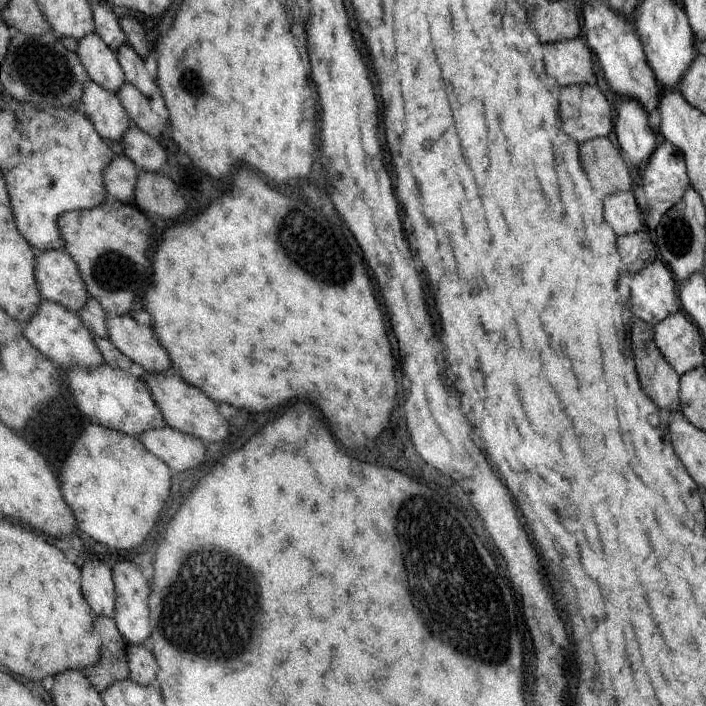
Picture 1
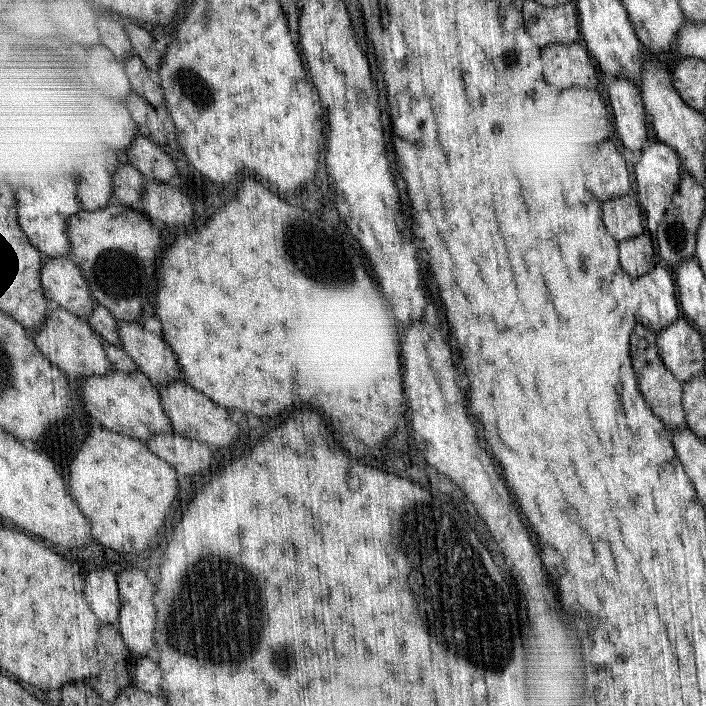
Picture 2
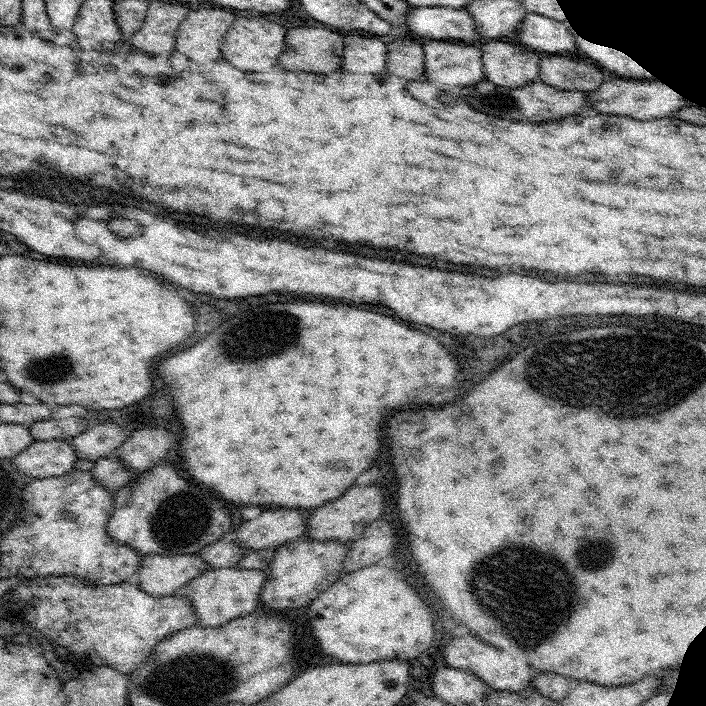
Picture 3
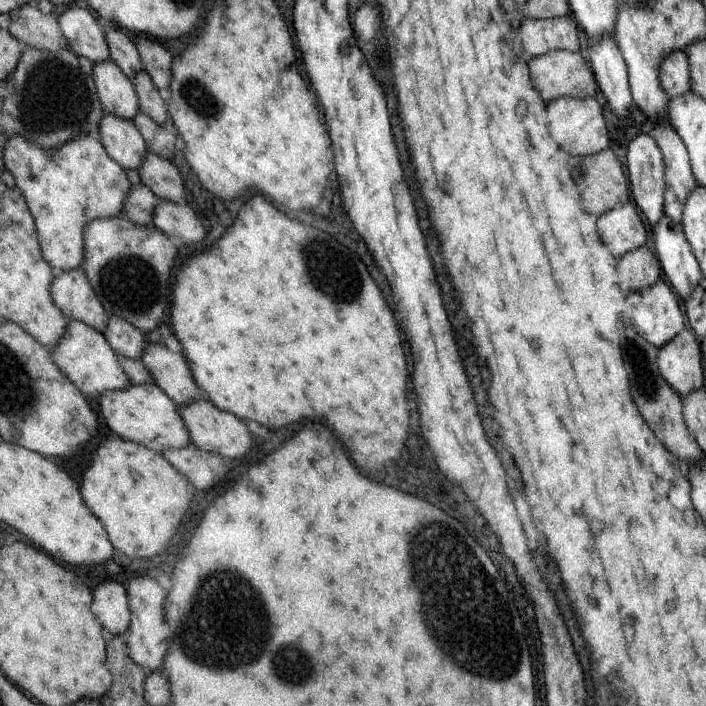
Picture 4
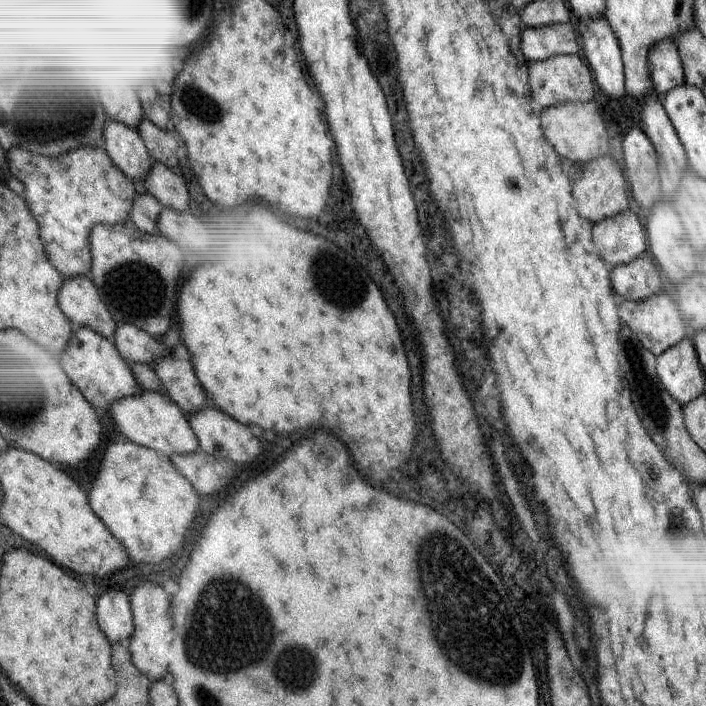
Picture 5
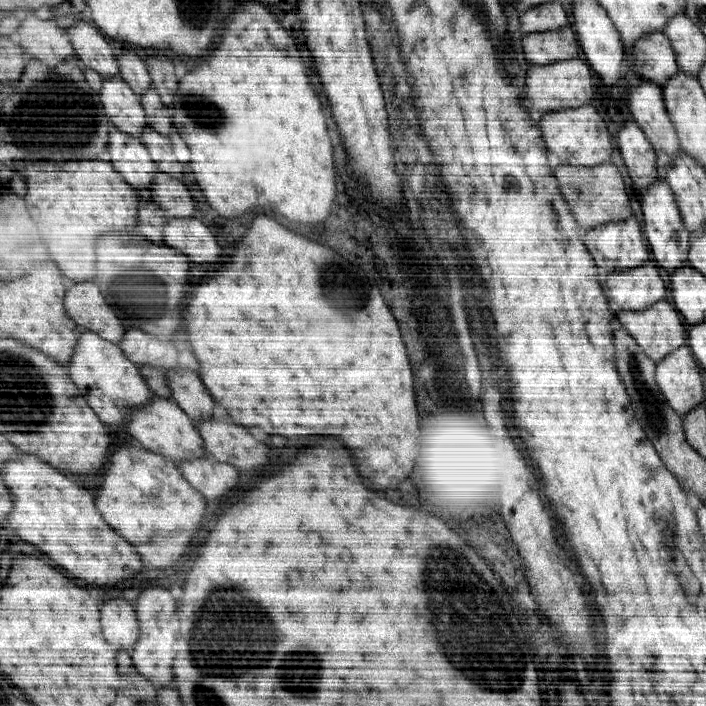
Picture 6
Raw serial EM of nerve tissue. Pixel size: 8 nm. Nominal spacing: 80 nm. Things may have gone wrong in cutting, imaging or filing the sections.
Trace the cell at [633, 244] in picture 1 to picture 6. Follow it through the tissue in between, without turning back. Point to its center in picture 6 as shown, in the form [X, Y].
[635, 289]

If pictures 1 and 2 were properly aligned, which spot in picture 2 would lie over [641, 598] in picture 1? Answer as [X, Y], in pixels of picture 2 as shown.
[641, 598]

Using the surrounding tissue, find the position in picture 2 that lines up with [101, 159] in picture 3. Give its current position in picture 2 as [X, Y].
[407, 39]

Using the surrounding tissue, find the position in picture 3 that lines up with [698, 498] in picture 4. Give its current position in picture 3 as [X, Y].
[642, 116]

